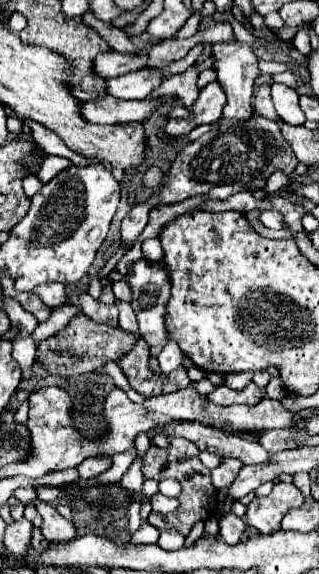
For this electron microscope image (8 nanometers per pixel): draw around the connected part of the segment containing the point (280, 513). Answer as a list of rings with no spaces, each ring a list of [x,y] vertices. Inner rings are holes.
[[[275,484],[275,488],[271,490],[269,496],[265,498],[253,498],[253,502],[247,506],[247,514],[245,520],[249,526],[257,528],[261,534],[273,534],[279,530],[281,526],[281,518],[291,510],[291,508],[299,508],[303,504],[303,494],[301,490],[297,490],[293,484]]]

